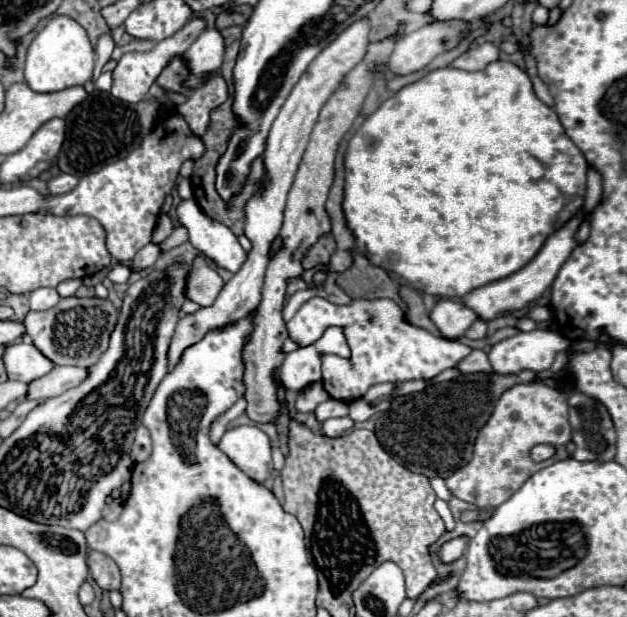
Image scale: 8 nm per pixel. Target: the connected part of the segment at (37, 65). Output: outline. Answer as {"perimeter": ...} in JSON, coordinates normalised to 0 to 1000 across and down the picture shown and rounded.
{"perimeter":[[[88,28],[69,44],[49,66],[40,92],[40,131],[59,151],[85,151],[120,138],[136,138],[148,122],[152,83],[142,76],[142,60],[136,47],[113,28]]]}

